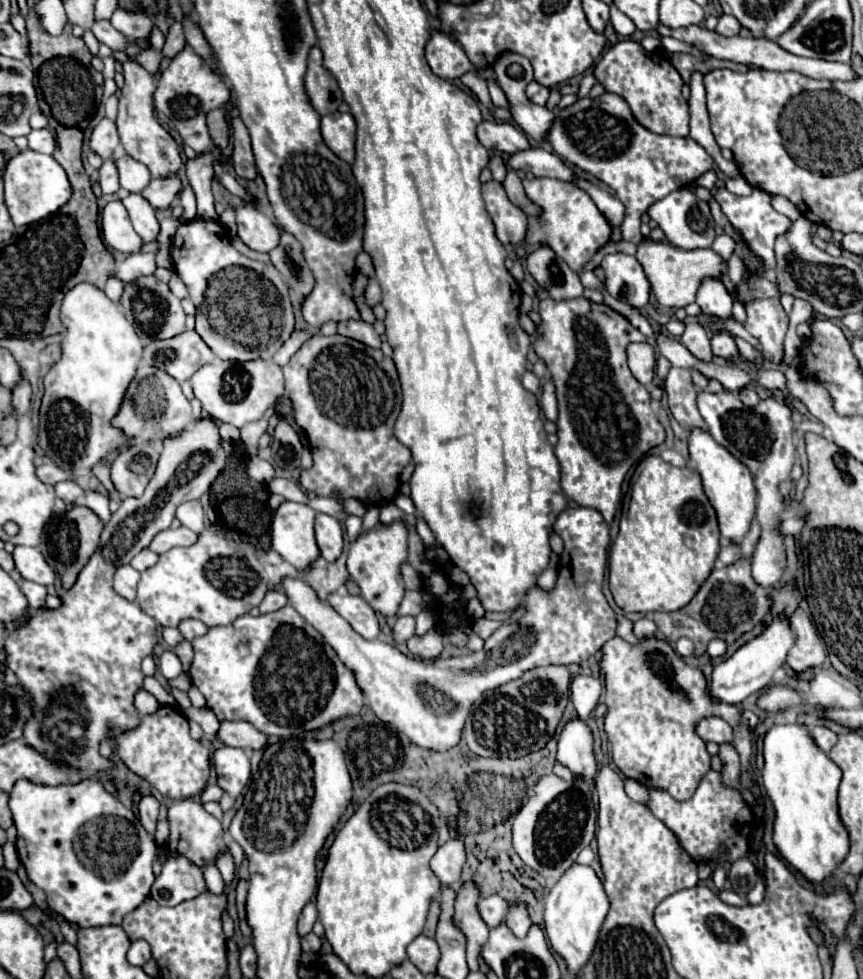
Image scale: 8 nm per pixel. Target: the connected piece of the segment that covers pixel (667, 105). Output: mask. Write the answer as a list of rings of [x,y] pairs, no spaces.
[[[623,40],[603,54],[593,74],[597,78],[597,84],[601,84],[605,92],[619,94],[627,100],[635,120],[643,128],[655,134],[689,136],[689,104],[681,94],[683,80],[669,60],[665,66],[663,58],[655,60],[655,56],[649,54],[639,42]]]

